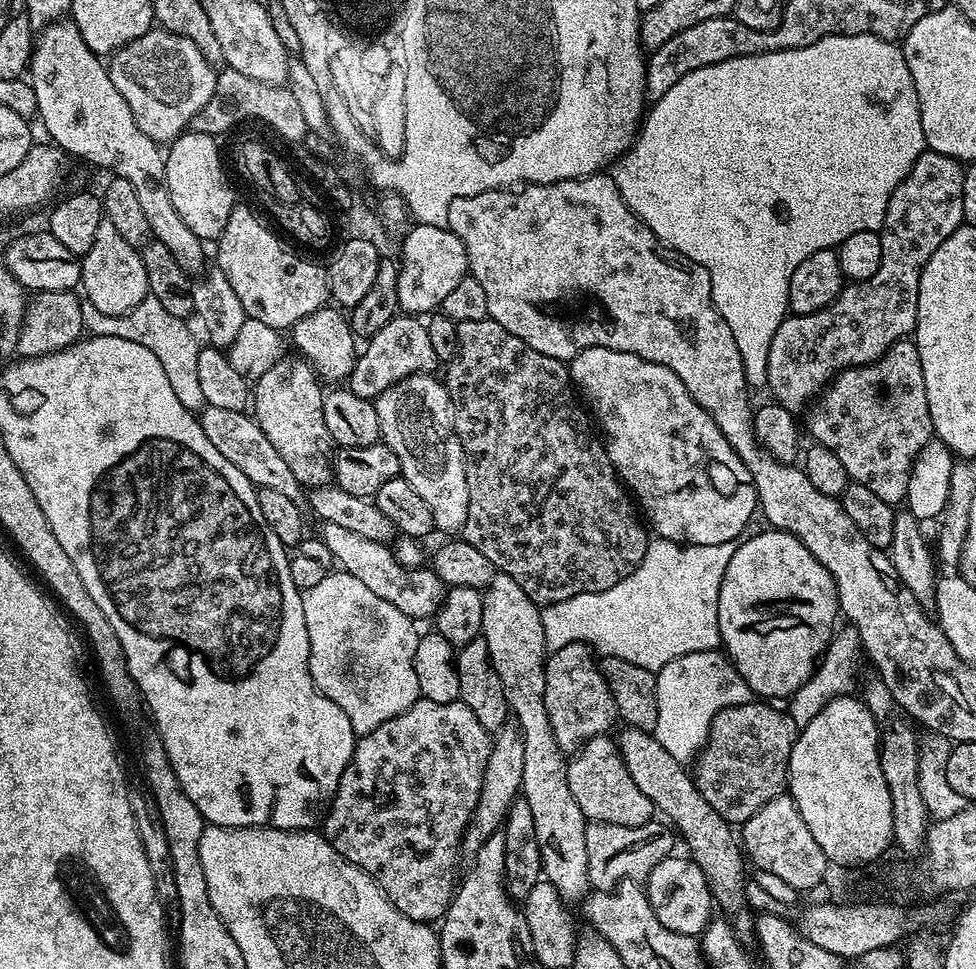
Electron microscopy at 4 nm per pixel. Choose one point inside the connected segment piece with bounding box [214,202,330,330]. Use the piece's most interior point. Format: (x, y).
(277, 286)

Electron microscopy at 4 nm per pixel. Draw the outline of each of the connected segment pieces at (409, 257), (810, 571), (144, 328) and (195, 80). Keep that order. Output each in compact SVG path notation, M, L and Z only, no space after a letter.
M413 223L403 236L404 245L400 248L400 256L398 255L399 311L404 314L431 314L443 306L447 296L454 291L454 286L458 286L458 282L469 275L466 246L458 234L446 226L439 228Z
M767 531L749 540L741 539L736 544L734 558L730 558L730 566L726 566L718 594L720 643L753 694L760 698L790 698L812 676L822 653L832 642L836 616L838 620L836 587L826 566L798 538L789 532Z
M150 295L143 299L134 310L120 316L102 314L100 310L95 309L93 303L87 300L81 301L80 304L83 326L89 335L120 337L145 346L158 358L170 386L173 387L174 394L181 399L187 409L196 412L205 405L202 398L202 386L198 381L198 354L202 346L187 321L168 313L162 302Z
M159 26L153 28L142 38L122 46L112 53L106 67L110 74L110 82L122 98L126 98L126 106L130 106L130 114L134 114L134 122L138 122L138 130L157 142L171 142L191 125L193 118L210 102L216 85L217 69L203 57L202 51L188 37L168 32Z

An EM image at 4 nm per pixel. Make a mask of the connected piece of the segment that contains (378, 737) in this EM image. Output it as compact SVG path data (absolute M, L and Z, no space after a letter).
M423 698L416 700L414 706L410 706L410 710L382 722L382 726L378 726L378 730L370 730L370 734L357 739L354 754L350 758L346 770L342 770L338 790L332 795L332 803L328 805L326 815L323 817L322 834L328 839L330 846L334 846L334 850L338 850L338 854L342 854L342 858L354 862L354 866L358 866L366 874L370 874L374 878L374 882L378 882L378 886L384 891L386 898L390 898L390 902L394 902L394 906L398 906L398 910L406 918L421 922L436 922L452 905L454 881L457 879L456 859L462 856L464 832L472 820L472 811L478 806L482 778L492 753L493 739L493 733L488 732L486 726L482 726L482 722L478 722L474 710L470 710L470 706L466 706L460 699L454 702L430 702Z

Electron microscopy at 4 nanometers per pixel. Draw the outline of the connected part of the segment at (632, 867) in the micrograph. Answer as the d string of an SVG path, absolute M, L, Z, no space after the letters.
M649 822L642 826L618 826L617 824L589 823L586 830L586 862L588 883L593 889L610 892L621 880L647 881L650 870L658 862L673 855L674 832L667 823Z

